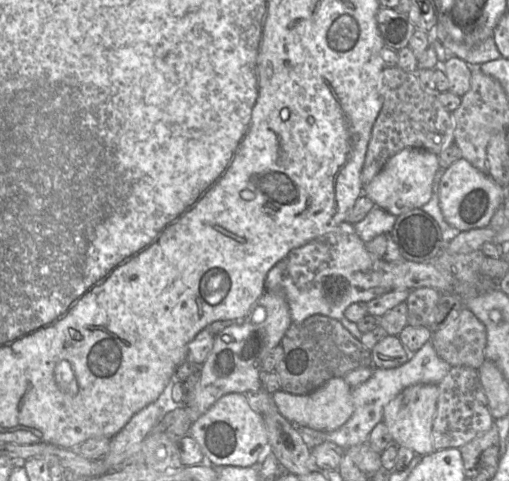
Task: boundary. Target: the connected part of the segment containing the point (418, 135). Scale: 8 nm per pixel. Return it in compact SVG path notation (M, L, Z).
M397 66L384 68L381 71L380 96L382 107L372 127L361 172L363 190L386 162L401 150L416 148L439 155L454 143L451 113L440 104L437 94L427 94L422 90L415 73L406 73Z

